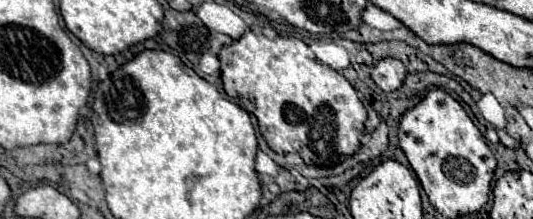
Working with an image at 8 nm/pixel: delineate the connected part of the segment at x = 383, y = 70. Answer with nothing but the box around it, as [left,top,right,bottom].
[372,58,408,92]

